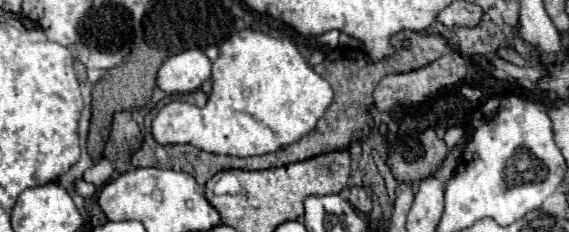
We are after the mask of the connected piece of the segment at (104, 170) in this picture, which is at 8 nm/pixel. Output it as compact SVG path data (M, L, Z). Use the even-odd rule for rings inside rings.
M102 158L100 162L96 162L92 168L88 168L88 170L84 172L84 180L86 180L86 182L92 182L92 184L96 184L96 186L104 186L104 184L108 182L108 178L112 176L112 172L114 172L114 168L112 168L110 160Z

